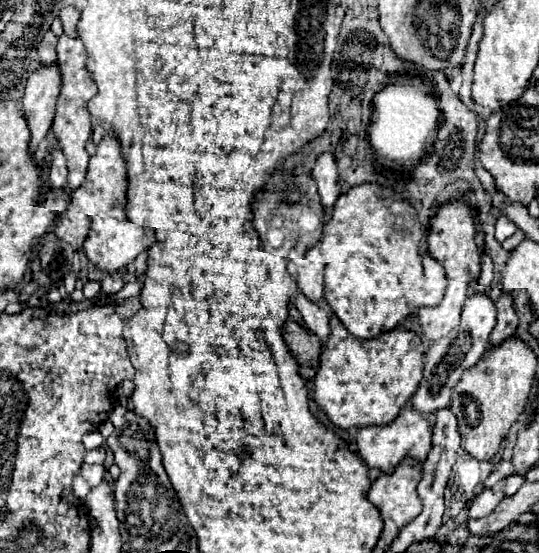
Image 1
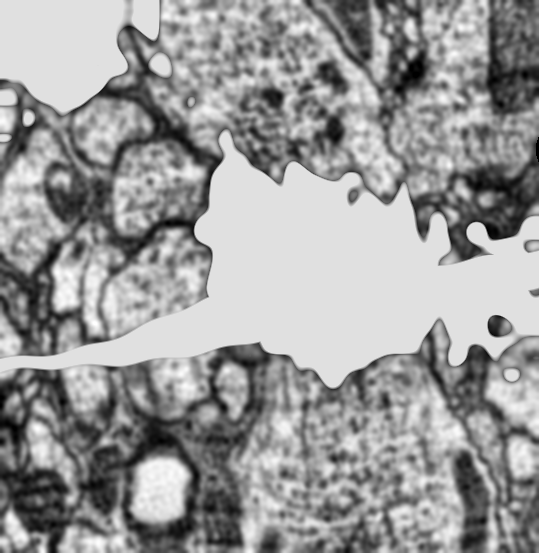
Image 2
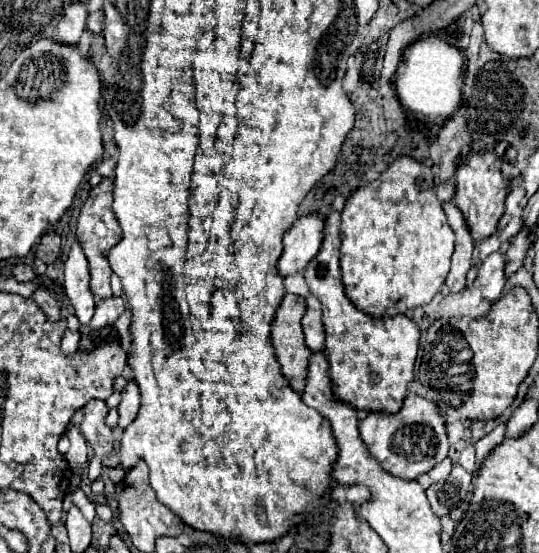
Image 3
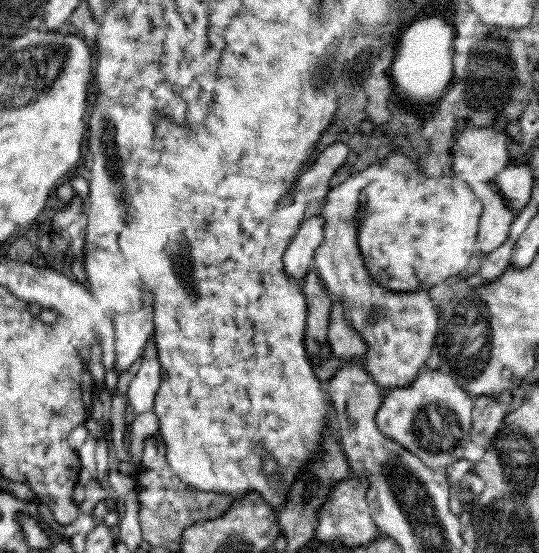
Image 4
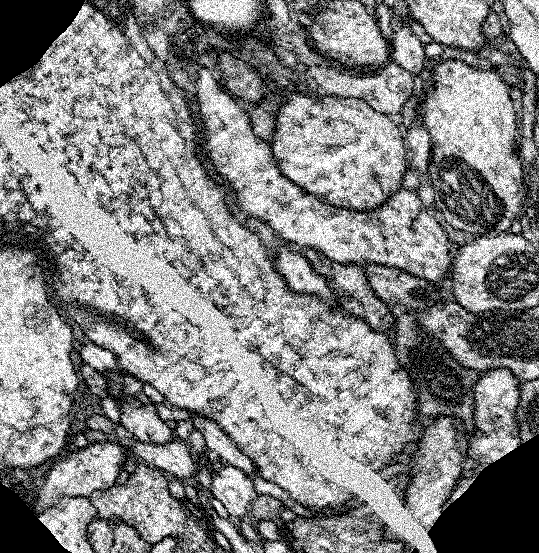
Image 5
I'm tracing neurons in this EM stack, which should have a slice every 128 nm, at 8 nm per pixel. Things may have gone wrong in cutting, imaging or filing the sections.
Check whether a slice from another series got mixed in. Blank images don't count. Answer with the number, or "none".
none

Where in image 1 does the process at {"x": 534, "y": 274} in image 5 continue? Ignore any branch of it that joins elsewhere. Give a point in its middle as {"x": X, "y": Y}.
{"x": 384, "y": 448}

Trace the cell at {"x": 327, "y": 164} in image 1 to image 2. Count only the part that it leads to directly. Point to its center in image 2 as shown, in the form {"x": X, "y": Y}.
{"x": 231, "y": 386}

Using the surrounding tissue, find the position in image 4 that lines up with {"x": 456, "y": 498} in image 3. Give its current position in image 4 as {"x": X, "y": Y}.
{"x": 473, "y": 490}

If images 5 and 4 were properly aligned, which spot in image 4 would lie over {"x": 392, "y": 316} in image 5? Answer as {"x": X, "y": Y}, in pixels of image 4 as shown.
{"x": 329, "y": 372}

